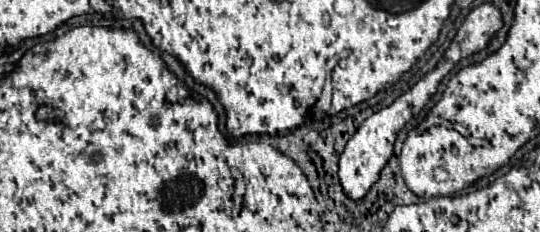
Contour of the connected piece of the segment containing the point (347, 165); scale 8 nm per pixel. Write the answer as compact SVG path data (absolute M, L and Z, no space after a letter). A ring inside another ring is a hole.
M442 61L434 70L427 73L415 85L410 88L406 94L402 94L392 106L372 114L358 130L356 134L348 140L344 152L340 154L340 162L338 162L338 180L342 184L344 194L350 200L362 200L370 186L374 182L378 182L382 168L386 166L386 162L392 156L392 148L396 142L396 136L400 132L400 128L410 122L416 114L420 114L420 110L426 106L426 102L432 98L432 95L437 91L437 86L453 68L454 64L450 61Z

